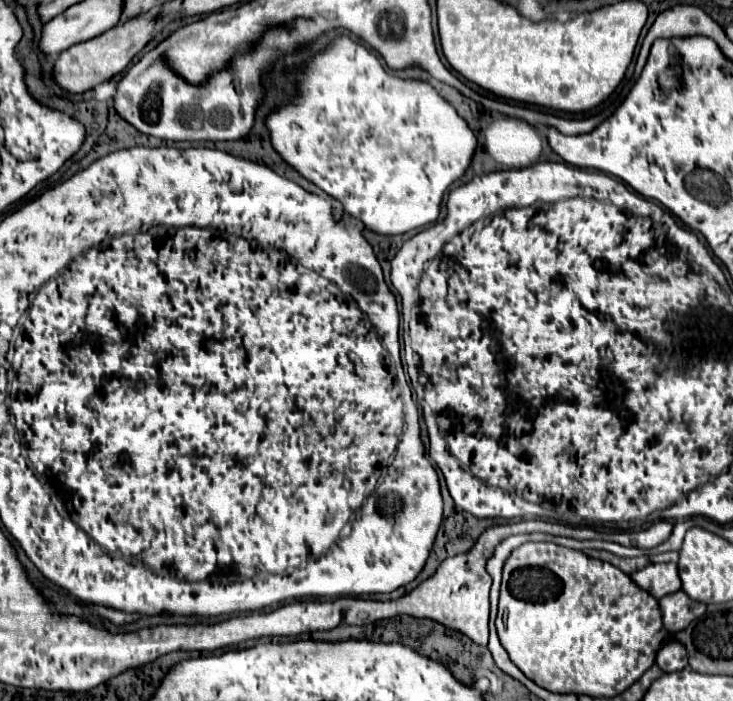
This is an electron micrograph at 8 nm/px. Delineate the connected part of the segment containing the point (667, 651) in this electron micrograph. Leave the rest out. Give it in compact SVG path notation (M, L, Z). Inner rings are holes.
M672 641L666 643L658 655L656 655L656 665L664 671L664 673L672 673L672 671L682 671L688 665L688 655L682 643Z

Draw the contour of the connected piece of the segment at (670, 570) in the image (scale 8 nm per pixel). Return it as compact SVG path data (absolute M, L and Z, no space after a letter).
M652 563L630 575L638 587L660 599L664 595L680 591L680 577L676 563Z

